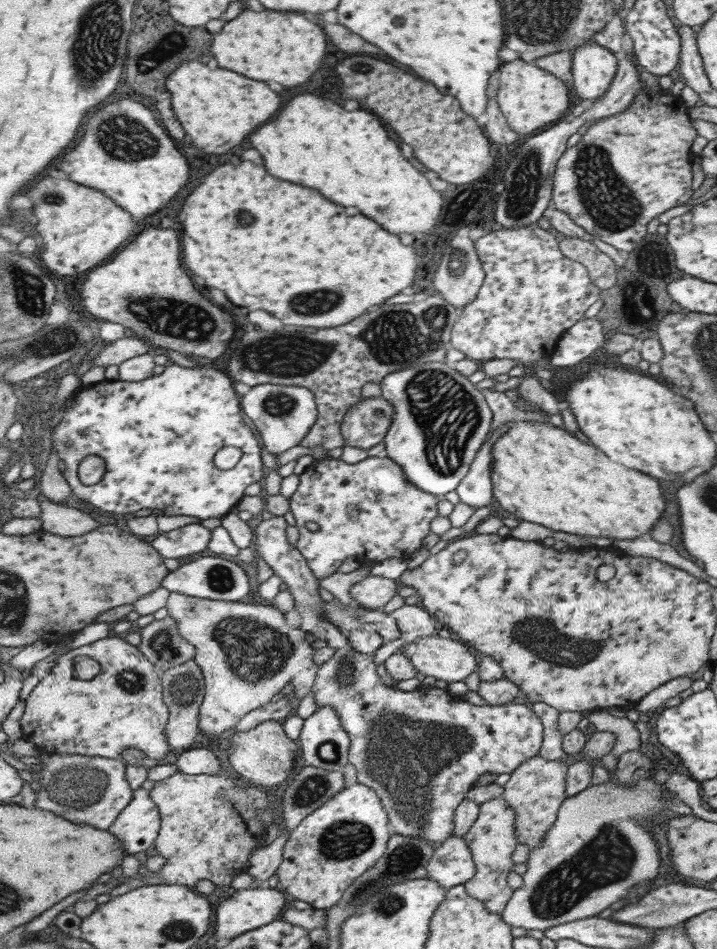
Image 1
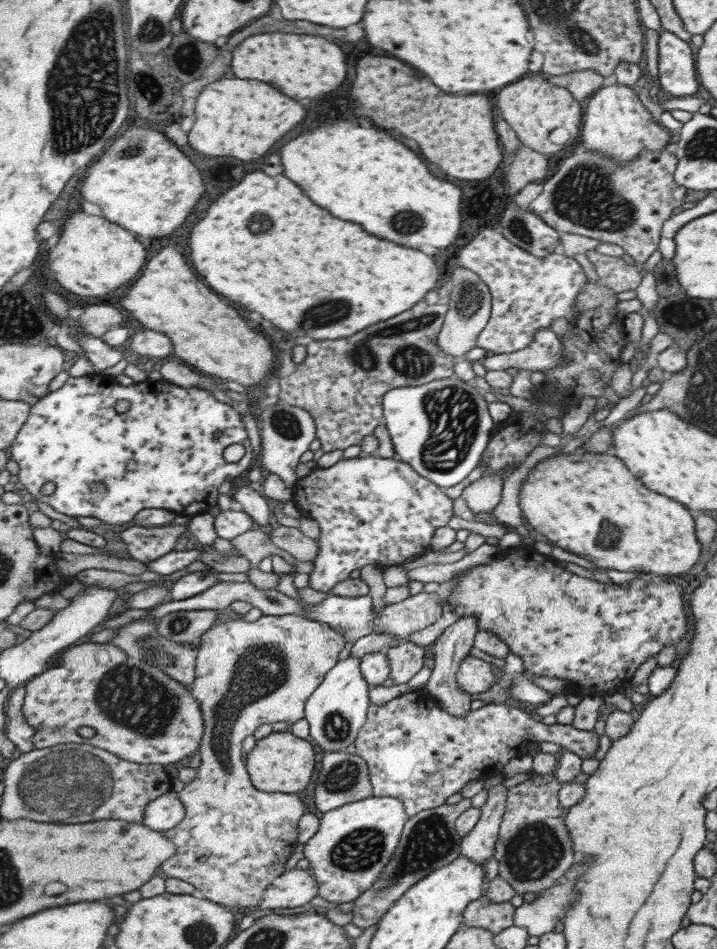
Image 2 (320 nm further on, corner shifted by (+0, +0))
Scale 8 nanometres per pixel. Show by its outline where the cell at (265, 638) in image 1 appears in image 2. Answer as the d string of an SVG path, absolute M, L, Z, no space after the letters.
M293 614L283 616L264 616L262 615L256 622L244 622L242 618L238 620L225 620L219 626L213 626L205 632L202 645L198 652L198 662L196 670L196 679L191 686L192 693L195 698L201 703L201 708L205 720L205 734L201 741L201 746L197 754L201 758L199 768L196 768L196 773L189 783L185 783L182 789L177 792L180 799L186 806L186 817L179 826L166 831L166 835L176 844L177 852L173 858L169 859L165 864L163 875L169 878L181 879L189 884L193 884L199 890L199 894L203 898L209 899L211 902L220 903L221 906L237 906L237 908L249 908L249 906L256 906L260 898L264 896L265 889L274 878L277 878L283 871L285 871L285 863L290 858L294 851L294 847L298 843L297 823L299 818L305 812L305 805L297 795L287 794L283 792L265 792L257 790L250 783L248 772L244 767L243 758L243 740L245 737L251 736L255 729L262 724L272 724L273 722L285 722L293 724L304 716L304 704L309 695L317 688L317 685L323 680L325 673L335 665L337 655L345 645L342 632L332 630L328 625L315 620L308 620L302 616L293 616Z

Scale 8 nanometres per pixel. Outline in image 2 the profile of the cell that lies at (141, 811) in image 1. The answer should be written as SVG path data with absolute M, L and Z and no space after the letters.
M169 791L149 804L142 823L153 830L165 833L179 826L185 817L185 803L177 792Z

